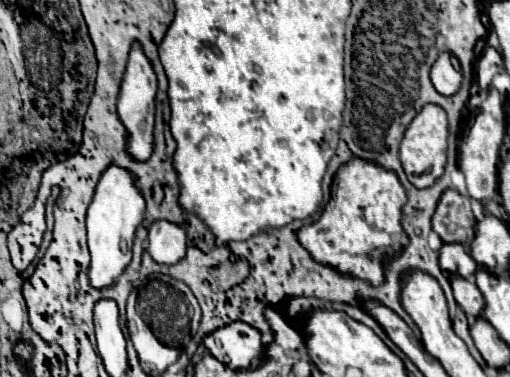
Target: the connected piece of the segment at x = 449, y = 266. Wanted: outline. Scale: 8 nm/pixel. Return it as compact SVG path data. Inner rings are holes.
M443 244L439 262L441 262L441 270L445 270L451 276L471 278L477 272L475 260L471 260L471 256L461 244Z

